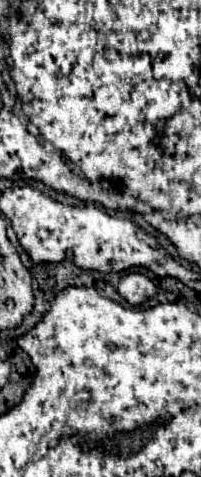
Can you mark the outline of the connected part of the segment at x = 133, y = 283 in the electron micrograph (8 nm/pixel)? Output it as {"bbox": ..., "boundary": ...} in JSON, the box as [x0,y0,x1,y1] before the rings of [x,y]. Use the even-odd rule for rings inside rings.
{"bbox":[118,274,158,306],"boundary":[[[126,274],[122,276],[118,286],[120,296],[132,306],[142,304],[144,300],[150,300],[152,296],[156,296],[156,290],[158,290],[156,284],[144,274]]]}

